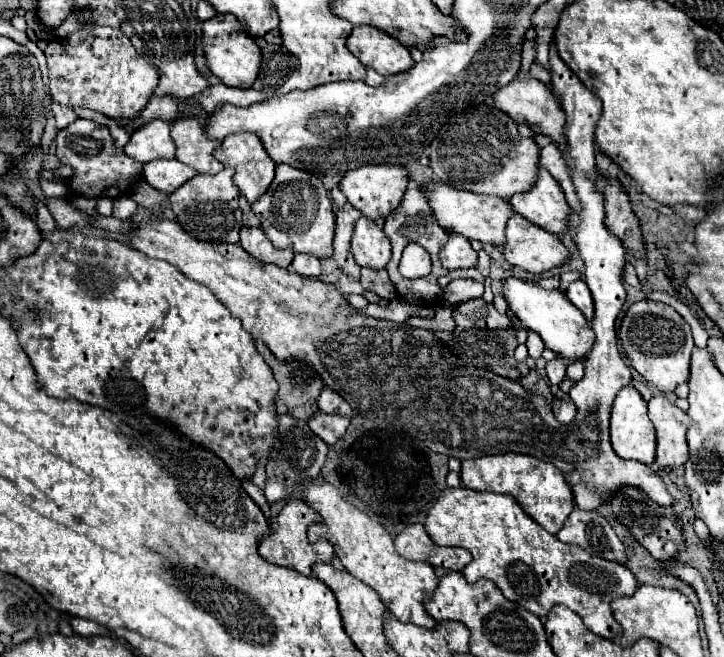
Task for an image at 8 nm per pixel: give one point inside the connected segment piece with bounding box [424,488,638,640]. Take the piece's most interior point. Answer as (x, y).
(531, 567)

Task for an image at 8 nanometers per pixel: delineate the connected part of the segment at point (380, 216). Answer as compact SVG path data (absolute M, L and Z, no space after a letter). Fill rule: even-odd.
M368 164L350 170L340 182L340 190L346 194L348 202L370 220L384 220L392 210L396 210L404 198L406 186L408 186L408 170L404 166L384 166L384 164L380 166Z

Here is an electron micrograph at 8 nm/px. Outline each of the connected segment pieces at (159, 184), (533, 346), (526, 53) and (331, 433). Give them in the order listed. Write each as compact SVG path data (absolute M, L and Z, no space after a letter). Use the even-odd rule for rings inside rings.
M176 158L148 162L148 164L144 164L142 172L144 172L144 178L148 180L148 184L152 184L156 190L160 190L164 194L172 194L192 176L196 176L194 168L178 162Z
M530 332L528 340L526 340L526 346L528 346L528 354L530 354L532 358L540 358L540 356L542 356L544 342L542 342L542 338L540 338L536 332Z
M524 42L524 50L522 50L522 72L530 70L530 64L534 62L536 56L536 44L534 42Z
M318 412L318 416L308 422L310 430L316 436L320 436L328 446L332 446L338 438L342 438L342 434L346 432L348 424L350 424L350 418L344 418L344 416L326 416L322 412Z

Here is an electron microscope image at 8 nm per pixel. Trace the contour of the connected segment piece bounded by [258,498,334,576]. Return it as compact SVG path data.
M292 498L284 504L282 512L278 514L278 528L274 530L272 536L268 536L266 540L262 540L258 552L264 560L272 562L272 564L278 564L278 566L286 566L286 568L292 568L292 570L298 570L300 574L304 576L312 576L312 566L316 562L324 562L324 564L332 564L332 558L334 558L334 550L332 550L332 544L330 542L316 542L316 544L310 544L308 542L308 536L306 536L306 528L310 524L322 524L322 518L302 500L298 498Z

